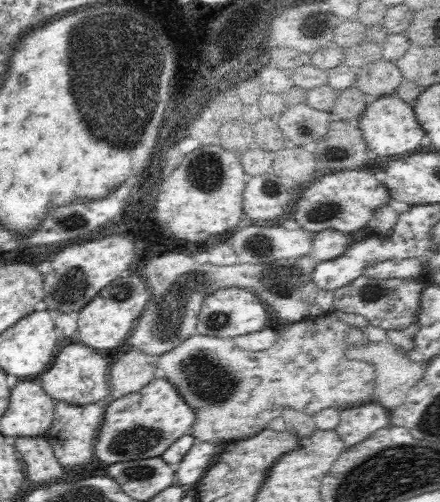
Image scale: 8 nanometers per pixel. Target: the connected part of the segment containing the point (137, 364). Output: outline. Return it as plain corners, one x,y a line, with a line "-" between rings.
133,351
121,355
109,370
109,383
112,393
108,401
117,399
129,393
139,391
156,377
156,371
151,366
152,357

